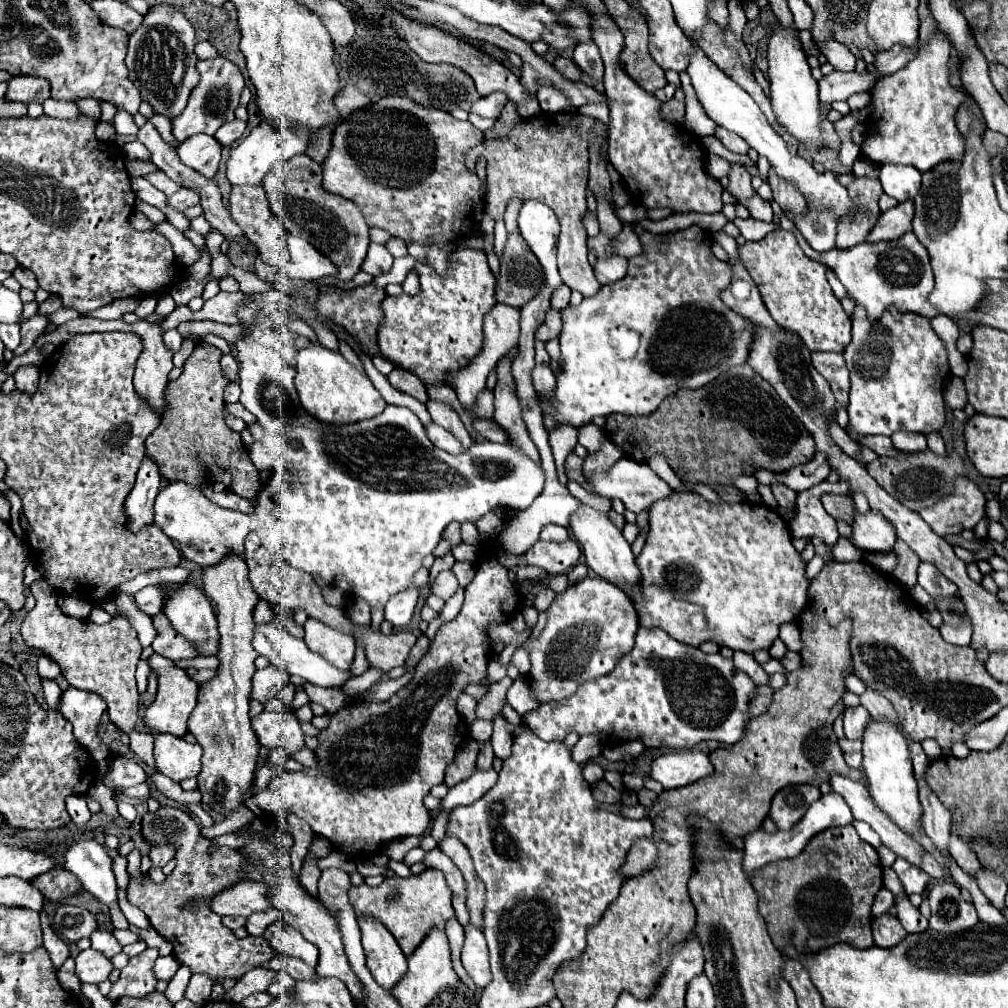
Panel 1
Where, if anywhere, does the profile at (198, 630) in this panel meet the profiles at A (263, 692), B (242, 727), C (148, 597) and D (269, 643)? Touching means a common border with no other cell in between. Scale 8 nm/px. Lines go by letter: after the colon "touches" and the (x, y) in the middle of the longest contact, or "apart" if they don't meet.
A: apart
B: touches (218, 633)
C: touches (163, 597)
D: apart

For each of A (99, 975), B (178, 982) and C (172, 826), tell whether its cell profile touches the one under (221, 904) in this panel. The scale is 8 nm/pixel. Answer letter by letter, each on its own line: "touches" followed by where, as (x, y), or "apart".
A: apart
B: apart
C: touches (218, 893)

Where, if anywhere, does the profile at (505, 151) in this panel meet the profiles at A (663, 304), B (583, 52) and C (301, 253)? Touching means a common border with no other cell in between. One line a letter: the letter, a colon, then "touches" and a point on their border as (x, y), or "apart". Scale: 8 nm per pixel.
A: touches (594, 295)
B: apart
C: apart

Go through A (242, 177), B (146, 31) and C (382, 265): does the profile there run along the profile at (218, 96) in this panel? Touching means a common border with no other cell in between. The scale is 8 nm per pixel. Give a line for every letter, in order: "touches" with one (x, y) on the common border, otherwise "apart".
A: apart
B: touches (191, 91)
C: apart

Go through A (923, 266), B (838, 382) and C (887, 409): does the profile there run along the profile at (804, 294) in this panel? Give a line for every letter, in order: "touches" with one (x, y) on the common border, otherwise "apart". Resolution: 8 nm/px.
A: touches (801, 247)
B: touches (828, 351)
C: touches (851, 335)

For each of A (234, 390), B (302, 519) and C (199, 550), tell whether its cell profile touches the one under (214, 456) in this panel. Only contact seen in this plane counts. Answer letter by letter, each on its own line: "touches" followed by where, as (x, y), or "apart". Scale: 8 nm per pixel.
A: touches (223, 393)
B: touches (259, 490)
C: touches (185, 482)

